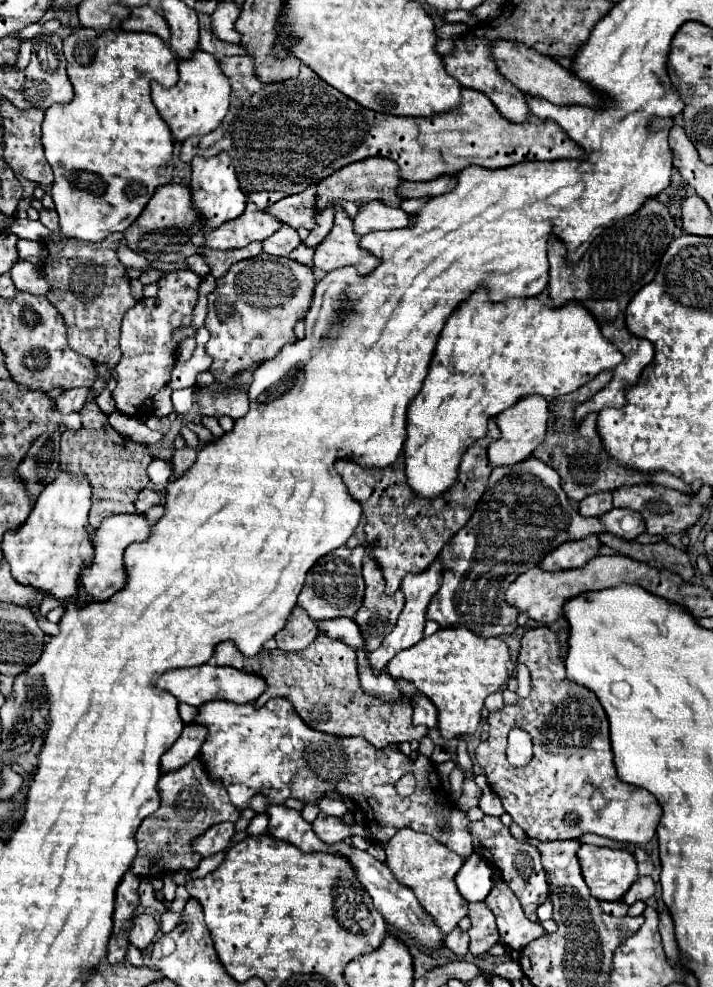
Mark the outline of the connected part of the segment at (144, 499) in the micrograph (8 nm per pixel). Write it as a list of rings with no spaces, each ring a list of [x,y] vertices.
[[[142,489],[142,491],[138,491],[138,495],[136,495],[136,501],[134,501],[134,507],[138,509],[138,511],[148,511],[152,505],[158,505],[160,503],[160,497],[158,497],[158,493],[156,491],[152,491],[152,489]]]

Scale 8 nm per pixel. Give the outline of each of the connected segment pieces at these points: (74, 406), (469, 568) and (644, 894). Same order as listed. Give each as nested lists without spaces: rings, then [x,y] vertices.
[[[74,387],[74,389],[68,389],[68,391],[64,391],[64,393],[56,399],[56,409],[58,409],[60,413],[80,411],[82,405],[86,403],[86,399],[88,399],[88,393],[90,393],[88,387]]]
[[[528,457],[510,467],[494,467],[486,493],[482,495],[474,515],[444,545],[444,549],[438,555],[444,565],[444,581],[426,609],[426,619],[436,621],[440,627],[464,625],[474,633],[478,633],[480,637],[500,637],[504,633],[514,633],[518,611],[512,609],[504,599],[504,593],[512,583],[512,579],[540,565],[542,557],[546,557],[558,545],[582,539],[590,533],[604,533],[604,527],[596,517],[582,517],[570,505],[566,493],[560,487],[558,473],[552,471],[546,463],[542,463],[536,457]]]
[[[638,877],[636,883],[632,883],[632,887],[628,889],[628,893],[624,895],[624,901],[628,905],[634,905],[636,901],[646,901],[654,895],[656,885],[652,881],[652,877]]]

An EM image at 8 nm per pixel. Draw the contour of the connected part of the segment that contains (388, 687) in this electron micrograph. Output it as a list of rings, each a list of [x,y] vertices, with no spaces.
[[[364,649],[356,651],[358,653],[358,671],[360,671],[360,683],[362,683],[362,689],[366,693],[372,693],[374,697],[378,699],[384,699],[384,701],[394,701],[398,697],[402,697],[402,693],[398,691],[396,683],[392,681],[390,675],[386,675],[384,671],[374,675],[372,669],[368,669],[368,659],[364,657]]]

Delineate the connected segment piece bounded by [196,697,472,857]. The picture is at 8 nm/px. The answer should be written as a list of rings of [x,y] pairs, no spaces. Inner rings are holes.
[[[286,697],[270,699],[260,709],[256,709],[254,703],[236,705],[232,701],[210,701],[200,707],[196,723],[208,727],[200,759],[210,765],[212,777],[222,779],[232,805],[238,809],[246,809],[254,793],[264,793],[278,805],[288,797],[316,803],[328,791],[338,791],[368,815],[368,827],[378,845],[384,845],[398,829],[410,827],[432,833],[432,837],[448,845],[460,857],[472,855],[470,819],[464,811],[450,805],[448,793],[442,789],[434,769],[430,787],[432,765],[421,753],[412,760],[396,743],[376,749],[364,737],[338,737],[310,729]],[[408,771],[416,773],[416,797],[400,797],[394,789],[396,781]],[[442,821],[446,821],[448,827],[440,827]]]

